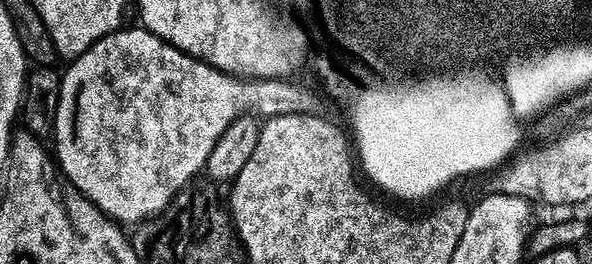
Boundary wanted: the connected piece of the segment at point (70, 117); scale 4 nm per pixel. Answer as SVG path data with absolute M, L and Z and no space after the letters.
M142 25L136 27L120 26L119 30L101 37L85 53L76 55L74 59L66 64L67 72L64 70L61 75L61 93L57 101L57 113L55 114L55 125L53 128L53 155L57 160L57 166L62 178L74 190L80 191L94 207L101 209L109 218L115 220L120 225L138 225L145 219L150 219L166 209L171 204L171 199L178 191L183 190L192 182L195 174L202 172L207 165L209 153L213 153L213 145L229 129L229 125L240 115L246 115L243 107L263 107L267 99L271 99L271 87L239 87L239 78L226 75L216 67L209 66L208 63L201 62L187 55L181 49L169 45L161 37L157 37L153 32L147 30Z

